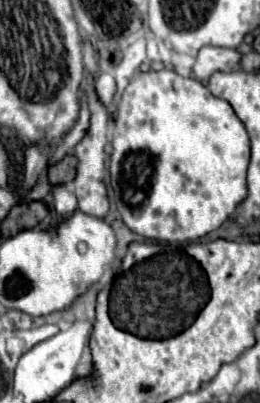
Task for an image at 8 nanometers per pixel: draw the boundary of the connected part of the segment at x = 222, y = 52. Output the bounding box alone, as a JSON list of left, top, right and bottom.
[194,47,242,83]

